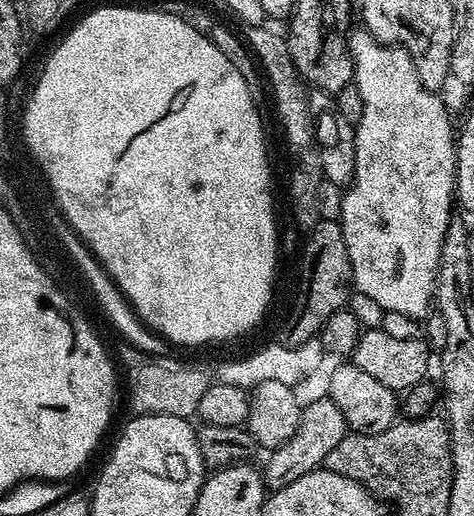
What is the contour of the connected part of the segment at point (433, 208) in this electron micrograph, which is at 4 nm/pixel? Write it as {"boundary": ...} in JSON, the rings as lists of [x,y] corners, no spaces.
{"boundary":[[[365,30],[351,31],[348,36],[350,54],[354,58],[353,87],[360,90],[360,100],[364,102],[364,110],[360,114],[358,123],[354,125],[354,145],[356,146],[356,170],[354,179],[342,194],[342,237],[344,246],[348,250],[348,258],[354,275],[352,284],[357,291],[368,294],[386,312],[408,314],[408,318],[421,321],[432,312],[434,304],[434,287],[436,274],[440,266],[440,246],[444,246],[444,234],[448,234],[448,226],[452,219],[450,211],[456,208],[456,177],[458,175],[458,149],[456,147],[456,128],[450,125],[450,112],[446,109],[443,98],[437,92],[430,92],[420,82],[420,74],[416,74],[414,60],[406,51],[393,44],[381,44],[372,33]]]}

